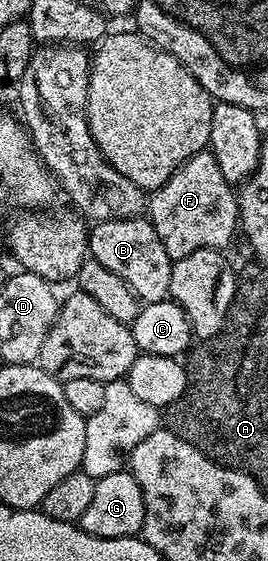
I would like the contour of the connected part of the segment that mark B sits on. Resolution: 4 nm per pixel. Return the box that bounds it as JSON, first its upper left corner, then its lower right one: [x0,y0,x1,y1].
[88,218,172,304]

